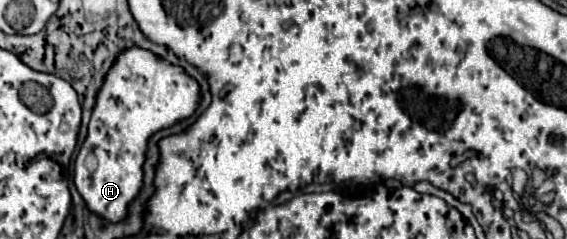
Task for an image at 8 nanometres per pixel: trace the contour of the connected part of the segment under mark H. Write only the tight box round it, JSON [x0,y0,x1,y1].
[74,49,201,223]

